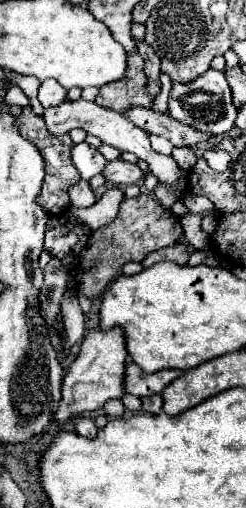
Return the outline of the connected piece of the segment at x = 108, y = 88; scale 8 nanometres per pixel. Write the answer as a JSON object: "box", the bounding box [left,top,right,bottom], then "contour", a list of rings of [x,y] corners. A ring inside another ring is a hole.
{"box":[97,52,153,112],"contour":[[[133,52],[127,56],[127,70],[125,76],[113,84],[105,84],[99,88],[97,104],[103,104],[105,108],[127,112],[129,108],[141,106],[151,108],[153,100],[145,96],[145,72],[143,72],[143,58]]]}

